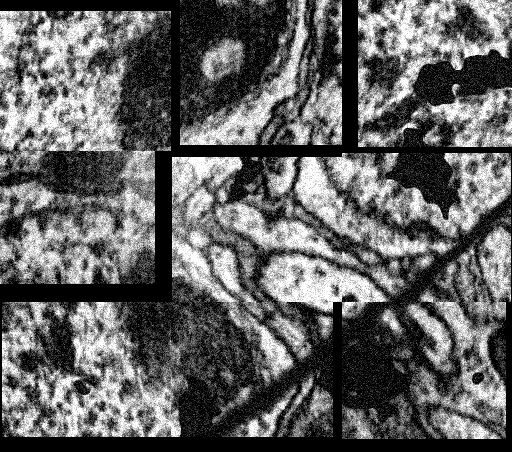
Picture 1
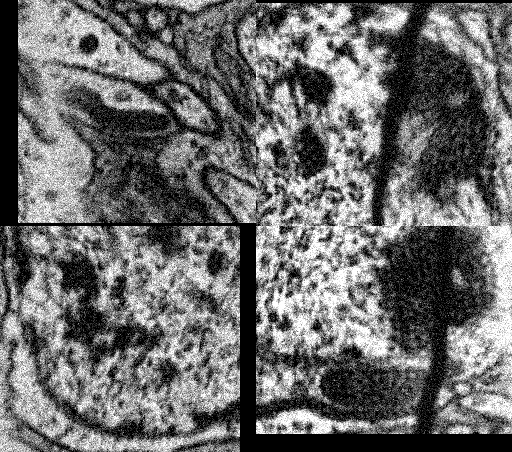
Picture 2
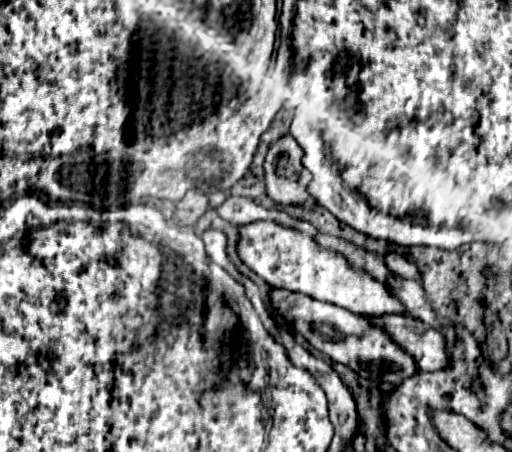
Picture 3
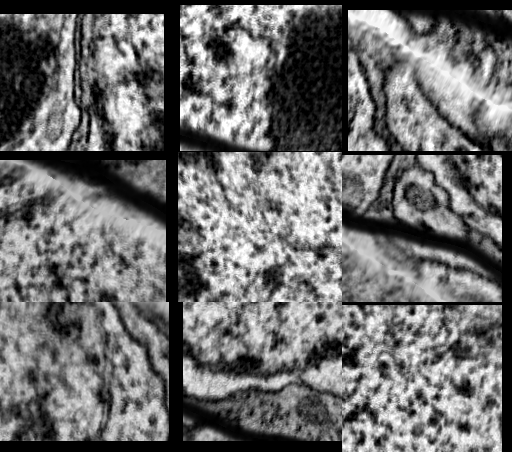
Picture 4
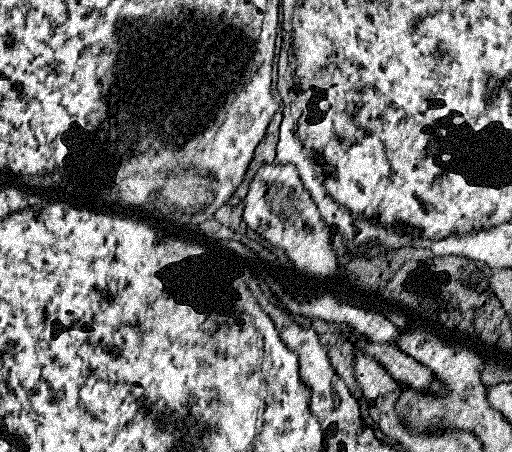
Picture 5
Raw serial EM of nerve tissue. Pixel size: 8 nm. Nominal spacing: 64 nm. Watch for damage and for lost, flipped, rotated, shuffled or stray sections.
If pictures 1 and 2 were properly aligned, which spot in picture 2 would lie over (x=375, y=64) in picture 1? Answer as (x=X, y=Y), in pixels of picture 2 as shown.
(x=69, y=265)

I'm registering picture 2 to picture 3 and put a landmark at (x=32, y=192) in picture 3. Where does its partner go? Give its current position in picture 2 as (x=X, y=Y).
(x=299, y=404)

